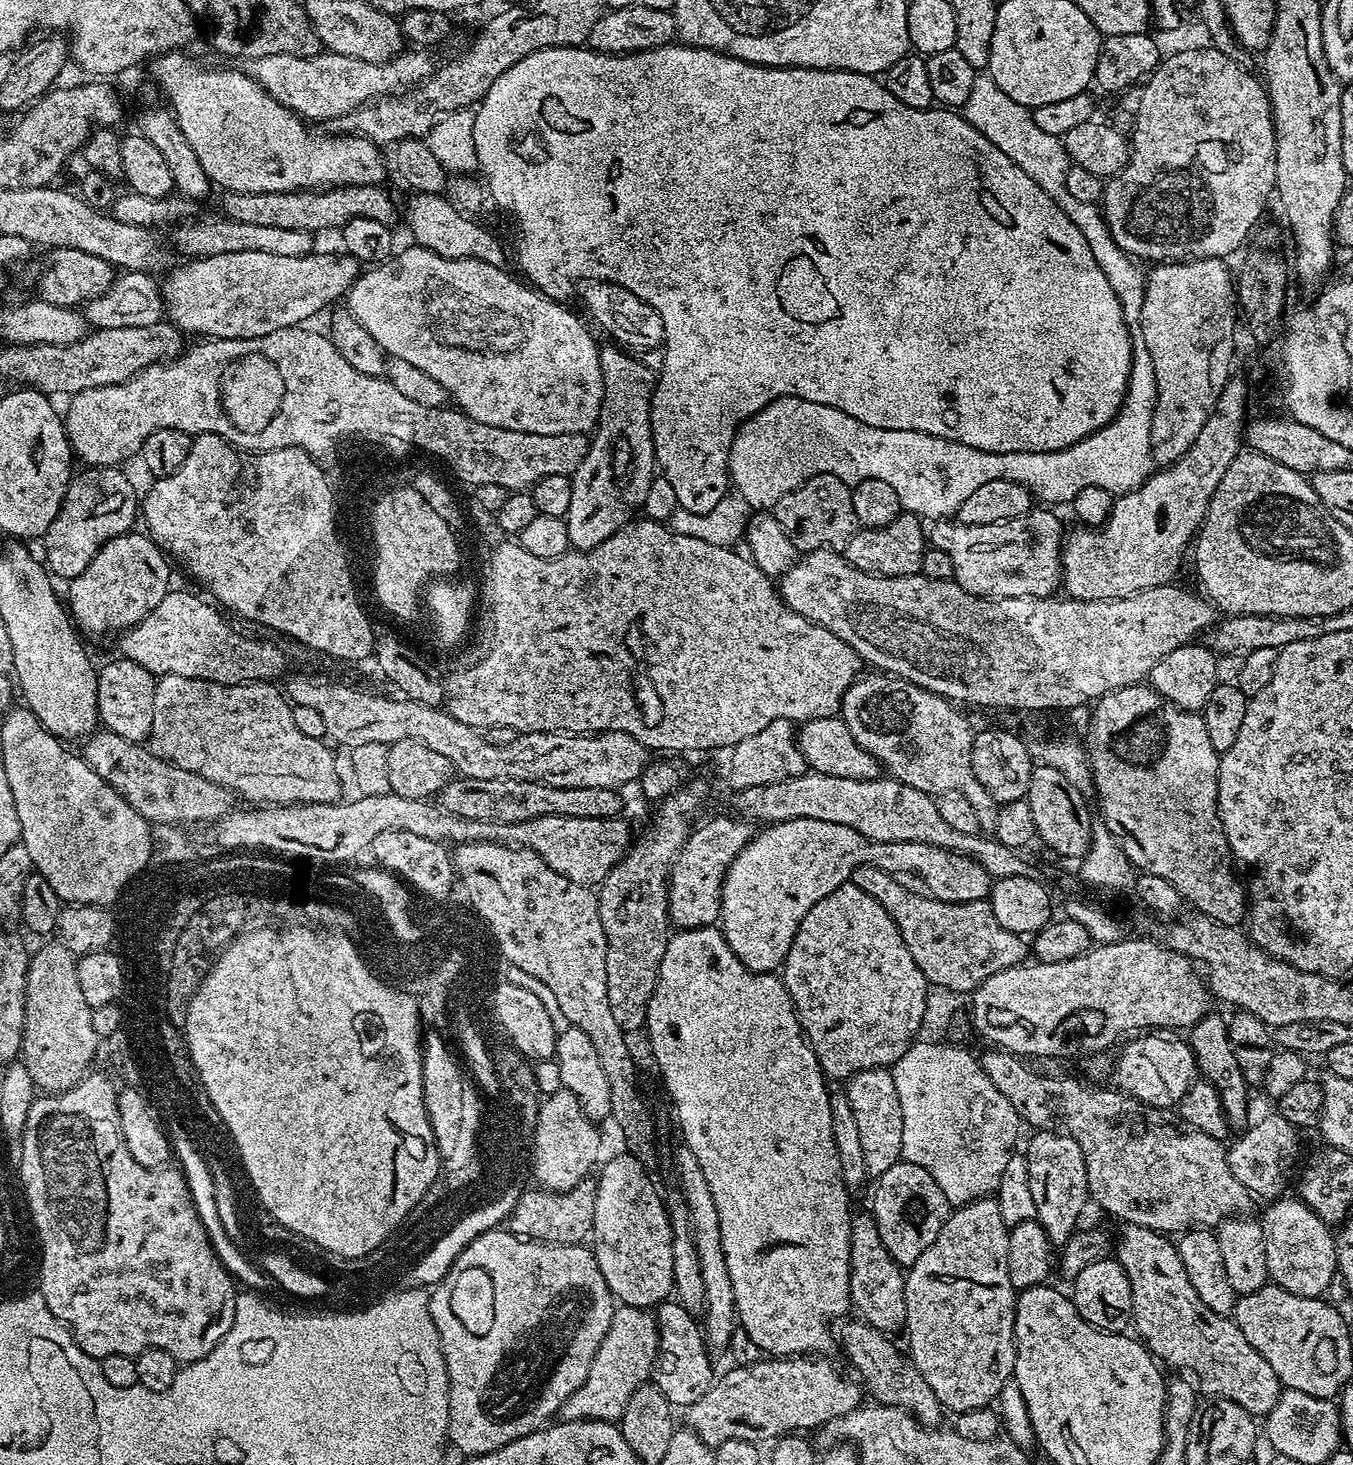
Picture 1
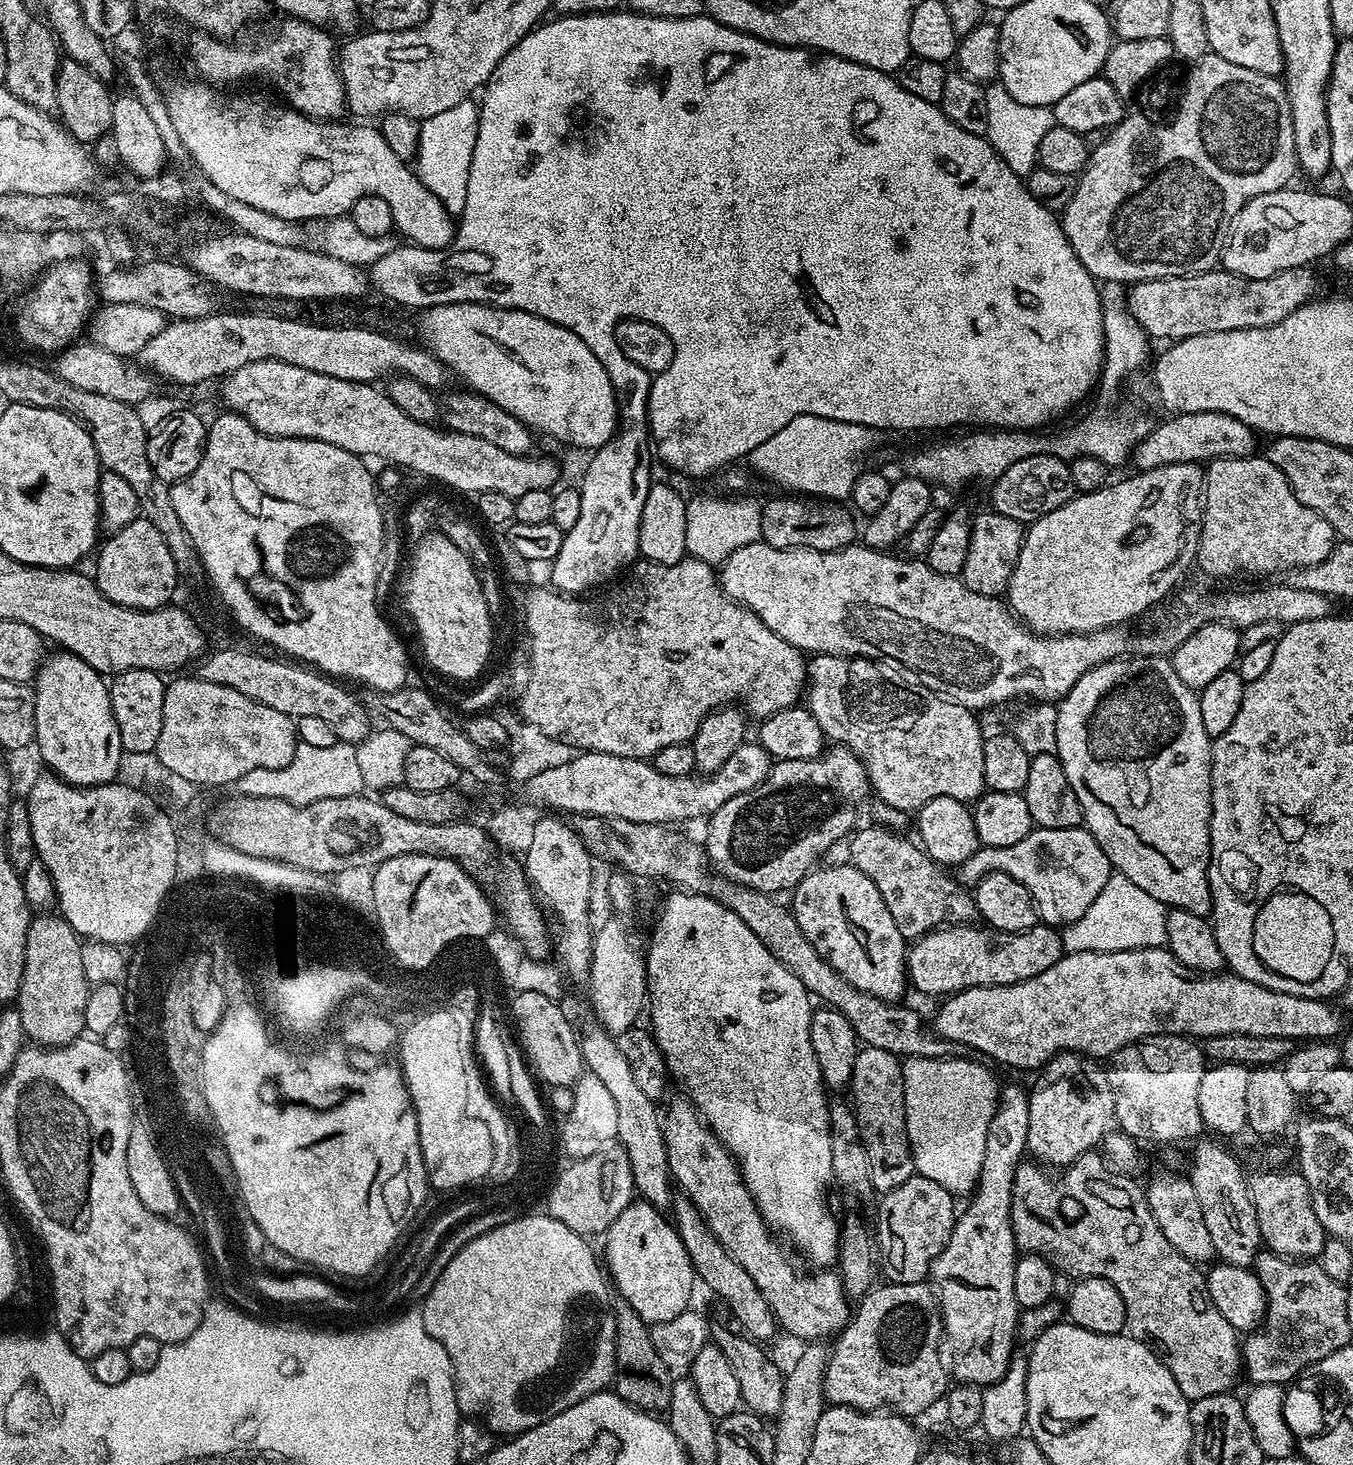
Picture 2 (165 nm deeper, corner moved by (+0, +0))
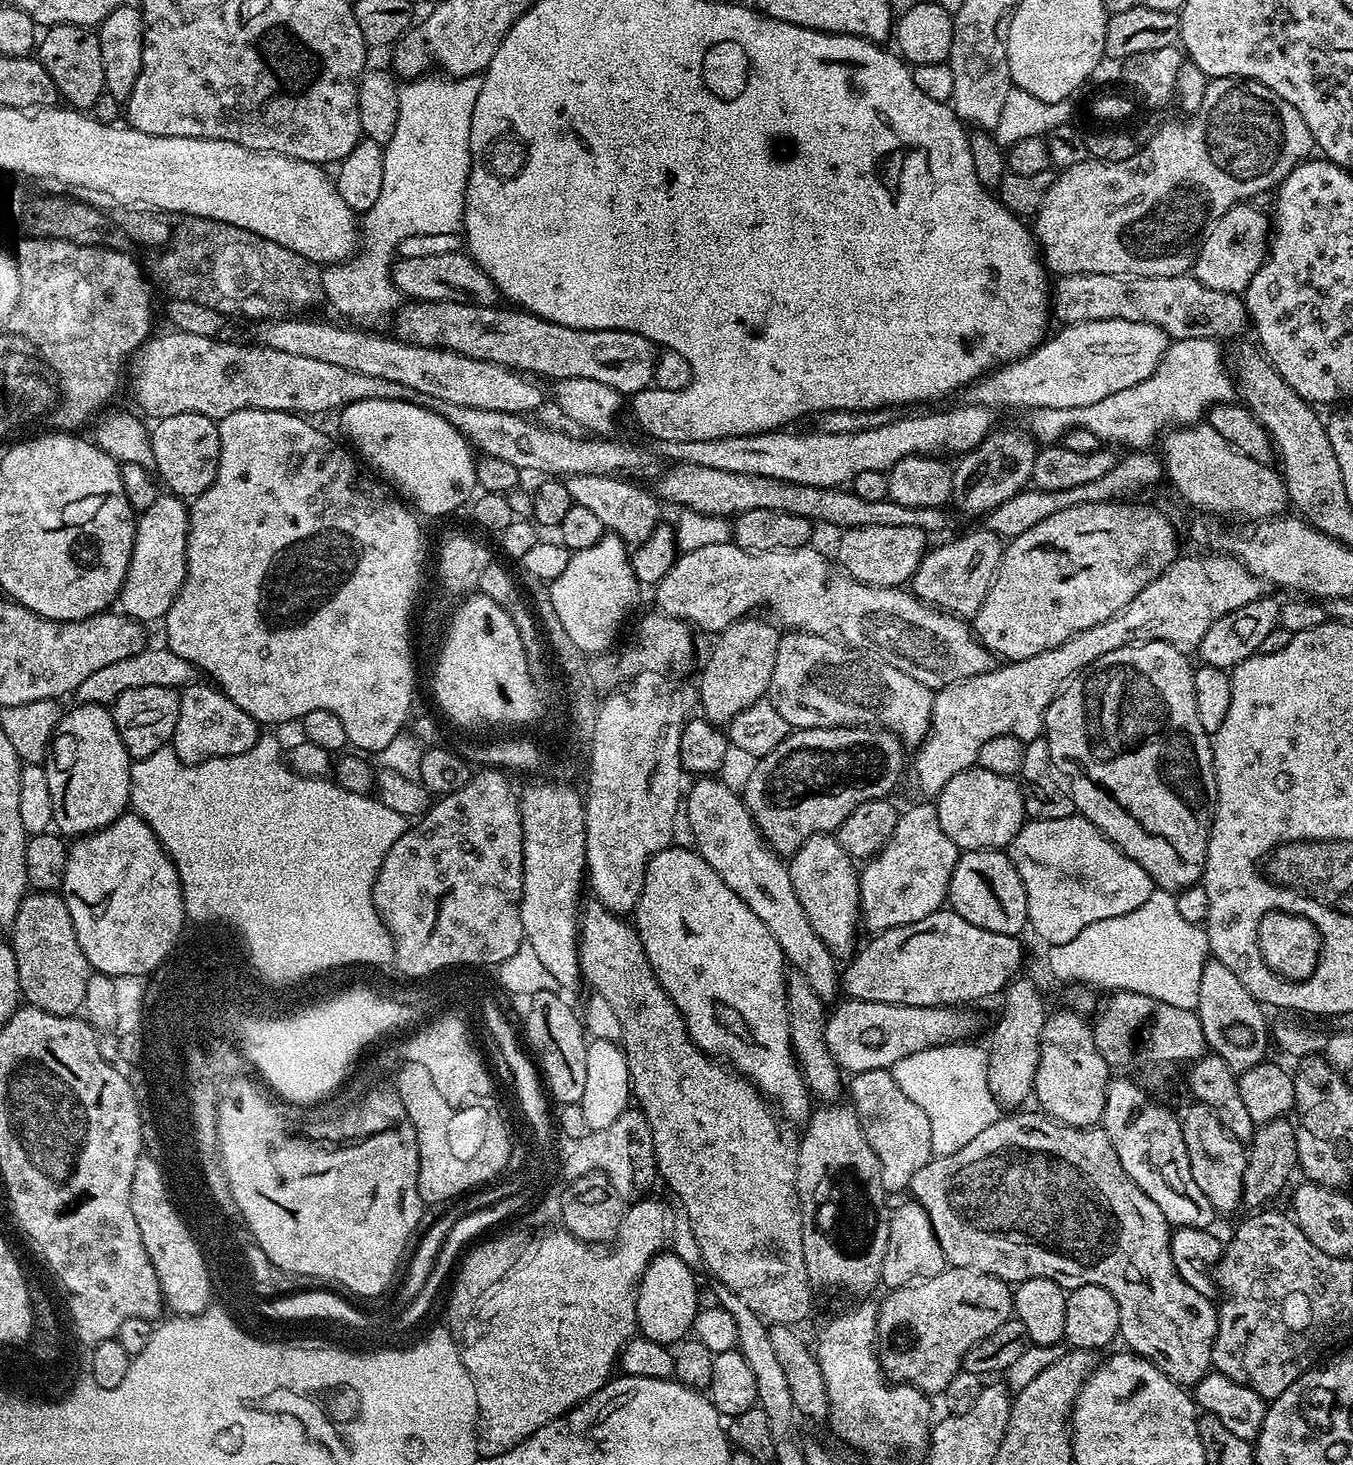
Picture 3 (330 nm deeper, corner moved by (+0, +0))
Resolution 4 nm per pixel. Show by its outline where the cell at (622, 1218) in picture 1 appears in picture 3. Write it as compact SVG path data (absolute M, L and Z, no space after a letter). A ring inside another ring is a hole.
M671 1250L652 1257L636 1285L636 1327L639 1335L658 1344L675 1346L693 1331L702 1301L696 1293L697 1273Z

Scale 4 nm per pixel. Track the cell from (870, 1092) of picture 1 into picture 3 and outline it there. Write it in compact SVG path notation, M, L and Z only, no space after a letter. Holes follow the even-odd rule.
M887 1068L857 1072L851 1080L850 1100L866 1134L866 1142L870 1142L870 1150L878 1154L882 1186L889 1194L900 1192L903 1188L905 1191L922 1166L932 1161L934 1153L930 1142L930 1118L926 1118L922 1106L917 1106L907 1094L902 1094L902 1086L894 1082Z

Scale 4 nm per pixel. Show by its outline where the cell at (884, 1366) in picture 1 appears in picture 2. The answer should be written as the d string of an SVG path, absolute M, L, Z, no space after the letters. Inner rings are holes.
M687 1098L670 1100L667 1101L668 1113L663 1113L662 1121L671 1179L675 1187L680 1187L679 1191L694 1202L706 1226L710 1226L714 1238L722 1242L734 1262L738 1262L738 1266L742 1266L742 1270L754 1278L754 1286L762 1290L770 1310L776 1316L777 1325L783 1331L785 1328L790 1335L804 1340L800 1342L820 1342L828 1338L824 1336L835 1337L843 1332L850 1319L850 1300L839 1275L832 1270L803 1272L796 1265L797 1257L777 1239L768 1223L760 1217L736 1158L728 1153L728 1147L705 1124L696 1105Z

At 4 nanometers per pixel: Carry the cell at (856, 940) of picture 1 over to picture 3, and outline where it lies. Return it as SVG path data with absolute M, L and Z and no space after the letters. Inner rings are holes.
M825 834L807 840L787 865L790 882L794 882L794 892L798 894L798 902L802 902L802 910L806 910L806 918L810 918L810 926L814 926L814 934L822 938L833 956L851 957L858 948L856 931L862 928L860 877L853 857L842 850L835 835Z

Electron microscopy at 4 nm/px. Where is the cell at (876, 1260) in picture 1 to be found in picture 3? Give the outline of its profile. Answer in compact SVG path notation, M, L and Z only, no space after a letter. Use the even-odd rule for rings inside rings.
M791 969L785 977L787 986L788 1021L792 1031L792 1051L800 1066L800 1073L808 1083L809 1093L820 1102L836 1102L841 1099L840 1091L845 1091L846 1084L840 1081L842 1069L837 1064L834 1054L830 1054L830 1046L826 1042L826 1026L829 1009L824 1009L825 1001L820 997L806 976L796 969Z

